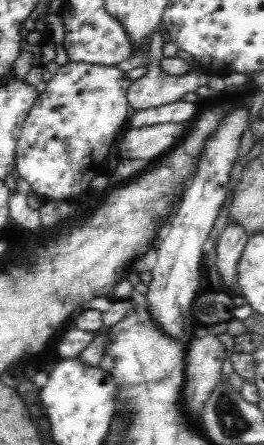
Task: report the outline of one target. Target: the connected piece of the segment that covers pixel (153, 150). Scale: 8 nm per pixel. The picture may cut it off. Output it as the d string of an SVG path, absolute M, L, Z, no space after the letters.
M189 122L153 124L127 129L119 145L120 157L153 160L164 155L185 133Z

